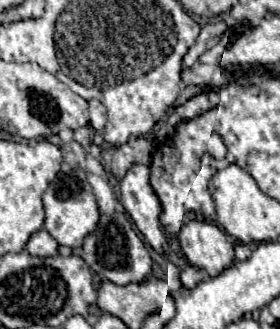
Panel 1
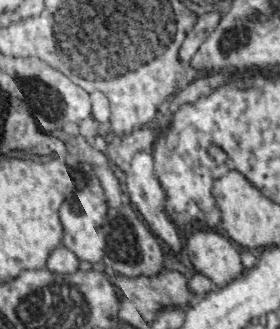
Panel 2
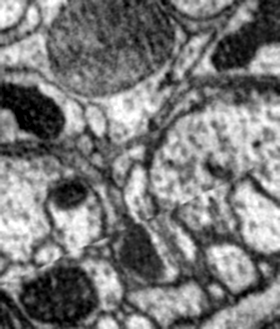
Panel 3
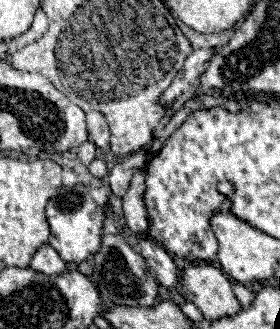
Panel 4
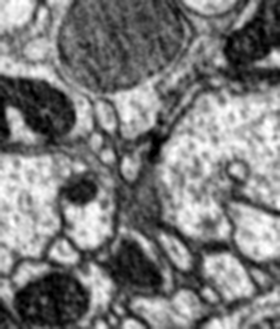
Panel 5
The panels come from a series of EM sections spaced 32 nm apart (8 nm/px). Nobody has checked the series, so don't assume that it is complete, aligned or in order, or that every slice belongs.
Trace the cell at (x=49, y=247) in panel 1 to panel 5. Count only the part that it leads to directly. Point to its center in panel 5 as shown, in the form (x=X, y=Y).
(x=62, y=252)

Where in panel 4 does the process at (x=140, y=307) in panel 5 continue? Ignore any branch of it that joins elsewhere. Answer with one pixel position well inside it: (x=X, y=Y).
(x=143, y=326)

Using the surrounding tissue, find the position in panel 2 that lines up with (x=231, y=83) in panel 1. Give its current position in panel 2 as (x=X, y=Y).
(x=229, y=89)

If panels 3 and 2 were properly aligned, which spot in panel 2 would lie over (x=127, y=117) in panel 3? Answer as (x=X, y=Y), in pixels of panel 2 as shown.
(x=131, y=102)

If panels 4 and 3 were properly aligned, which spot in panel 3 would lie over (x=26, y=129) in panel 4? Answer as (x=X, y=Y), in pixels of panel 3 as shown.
(x=25, y=125)

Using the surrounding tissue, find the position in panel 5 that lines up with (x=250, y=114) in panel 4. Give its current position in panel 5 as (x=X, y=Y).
(x=257, y=95)

